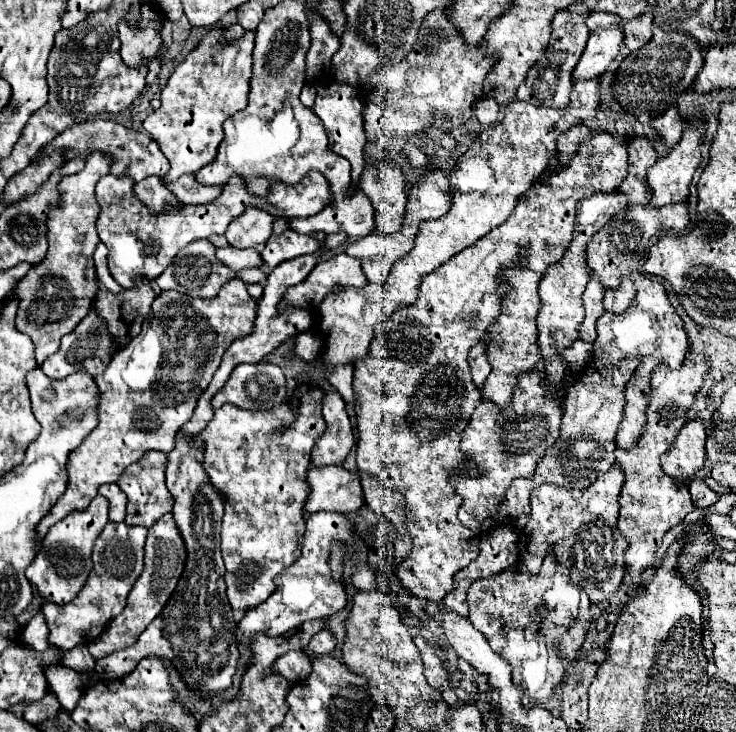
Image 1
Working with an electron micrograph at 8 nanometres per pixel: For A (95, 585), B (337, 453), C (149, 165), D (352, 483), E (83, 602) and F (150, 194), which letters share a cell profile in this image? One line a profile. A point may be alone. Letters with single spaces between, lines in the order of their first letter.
A E
B
C
D
F

